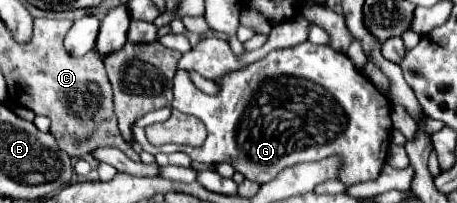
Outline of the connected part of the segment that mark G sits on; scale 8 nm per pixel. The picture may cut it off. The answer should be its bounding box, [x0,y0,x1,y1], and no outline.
[132,42,392,186]

